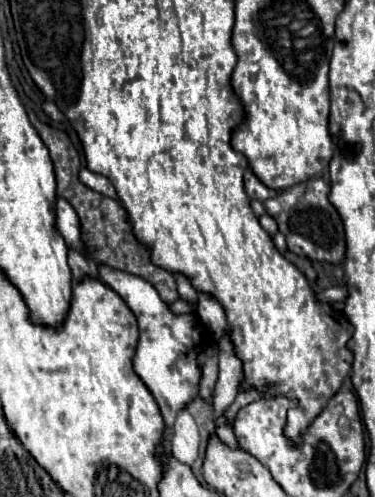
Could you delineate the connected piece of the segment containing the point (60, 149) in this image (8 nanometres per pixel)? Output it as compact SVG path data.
M33 111L29 113L29 121L35 127L35 131L39 133L41 141L45 143L45 147L49 149L49 155L51 155L51 161L53 161L53 169L55 169L57 195L67 199L67 203L73 205L73 209L77 211L77 217L79 217L83 251L69 249L69 255L67 255L69 257L69 267L71 267L71 273L73 273L73 281L79 283L85 277L93 277L95 279L95 277L99 277L99 265L107 265L107 267L113 267L113 269L119 269L119 271L127 271L127 273L139 275L141 279L147 279L159 291L163 301L179 299L173 275L163 271L163 269L159 269L159 267L155 267L149 261L147 249L141 247L135 241L135 237L131 233L131 225L127 223L127 215L125 215L121 203L111 199L111 197L105 197L105 195L101 195L97 191L91 191L89 187L85 187L79 181L77 173L79 173L81 161L79 161L79 155L77 155L75 147L71 145L69 137L63 131L53 129L47 123L41 123Z

